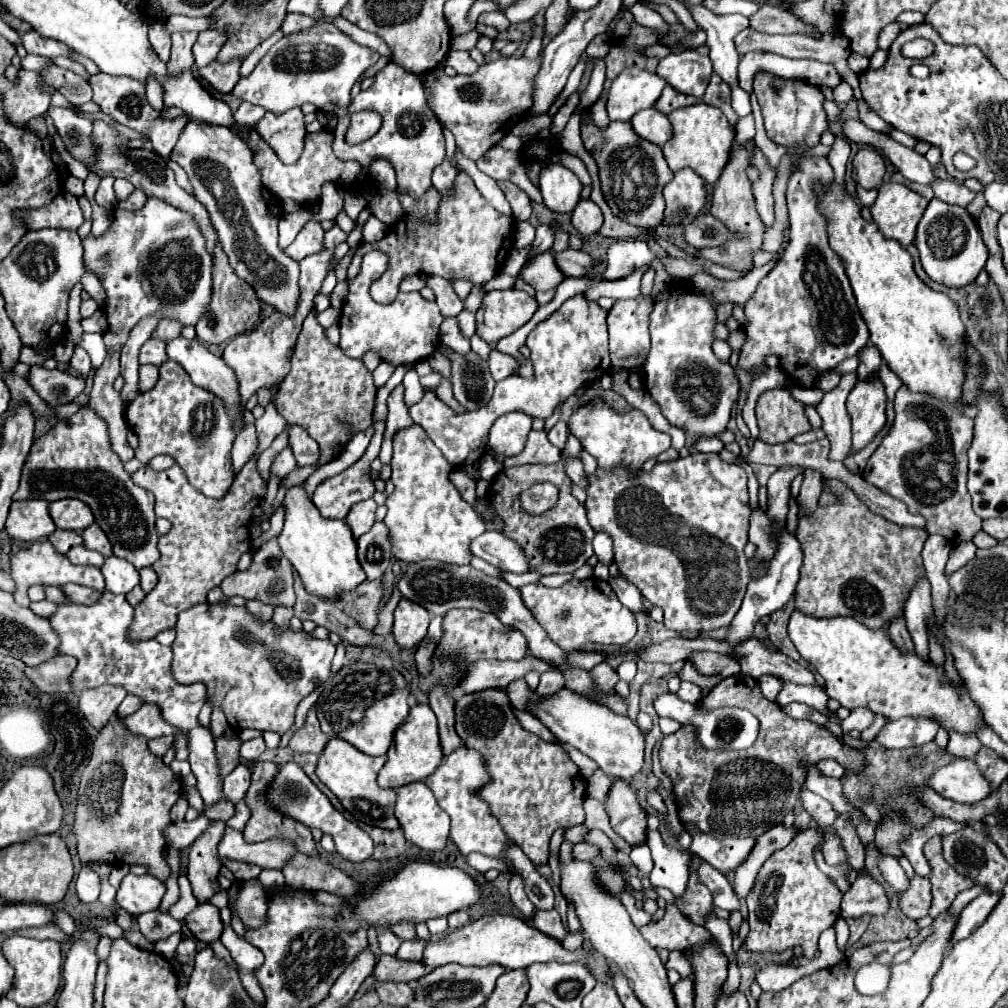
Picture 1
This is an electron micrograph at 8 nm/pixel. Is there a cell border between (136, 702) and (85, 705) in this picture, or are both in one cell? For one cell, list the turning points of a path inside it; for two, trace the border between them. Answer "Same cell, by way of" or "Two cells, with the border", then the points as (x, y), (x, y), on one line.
Two cells, with the border (115, 719), (115, 714), (118, 707), (123, 702), (125, 697), (129, 694)

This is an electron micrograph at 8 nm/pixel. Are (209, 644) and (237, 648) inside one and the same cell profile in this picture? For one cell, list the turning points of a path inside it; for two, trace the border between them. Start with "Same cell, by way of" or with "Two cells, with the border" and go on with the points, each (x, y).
Same cell, by way of (223, 651)

